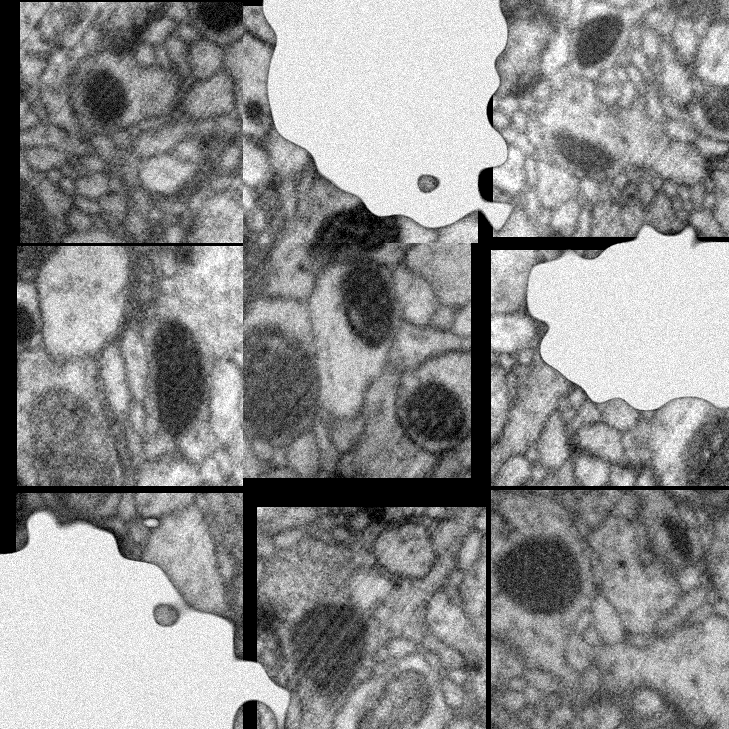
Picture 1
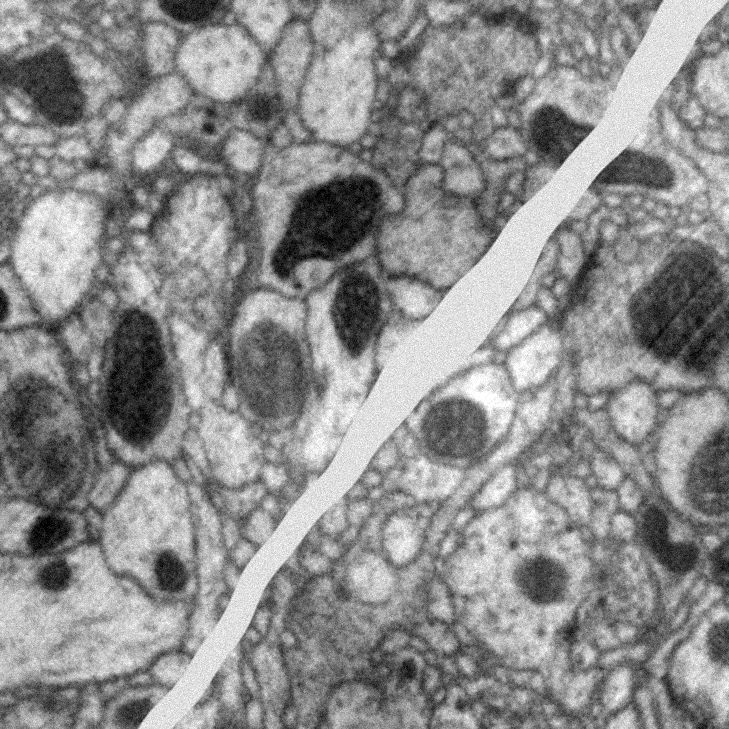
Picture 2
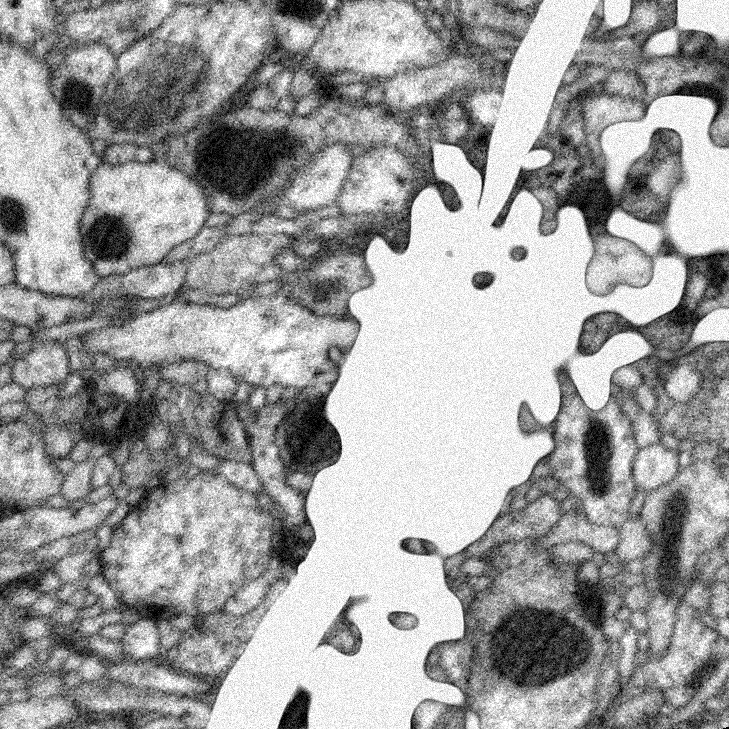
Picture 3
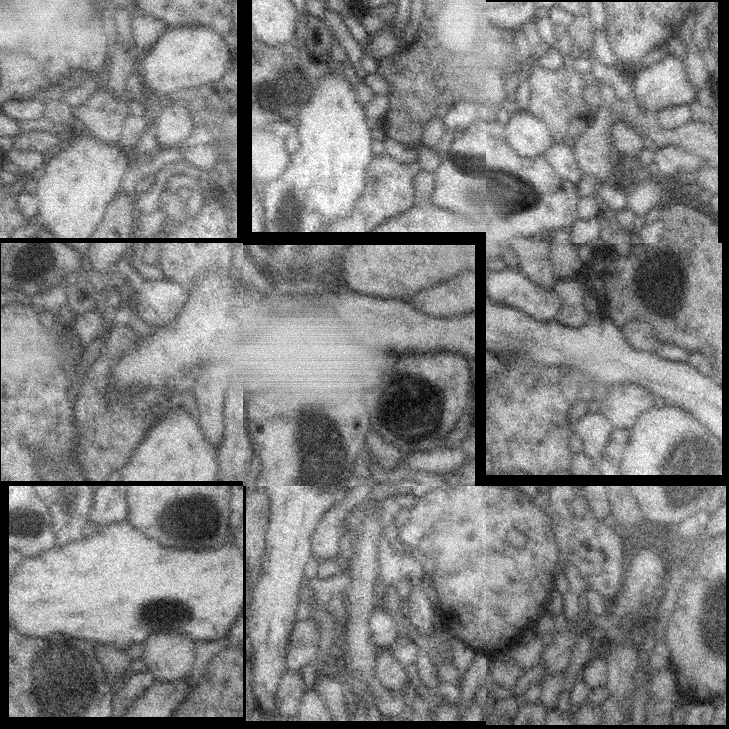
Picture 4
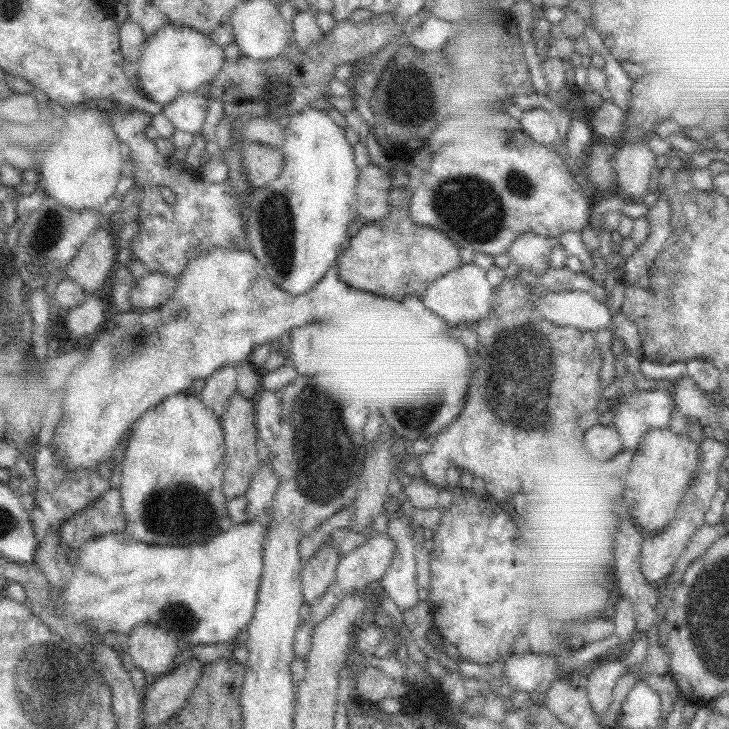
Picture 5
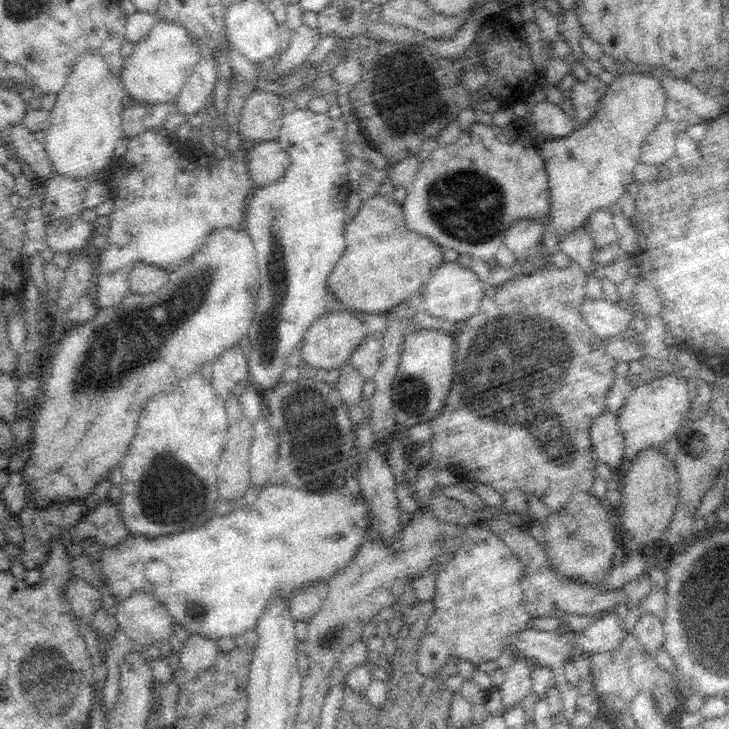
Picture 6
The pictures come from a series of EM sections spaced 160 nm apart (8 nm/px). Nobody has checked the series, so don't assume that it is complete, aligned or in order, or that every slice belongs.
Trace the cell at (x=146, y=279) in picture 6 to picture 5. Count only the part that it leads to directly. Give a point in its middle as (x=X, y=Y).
(x=155, y=291)

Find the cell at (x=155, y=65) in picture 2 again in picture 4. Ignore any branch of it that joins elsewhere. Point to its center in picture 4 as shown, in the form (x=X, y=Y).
(x=146, y=30)

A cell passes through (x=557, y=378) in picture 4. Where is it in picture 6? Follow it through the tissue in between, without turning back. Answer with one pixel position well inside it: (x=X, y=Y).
(x=530, y=378)

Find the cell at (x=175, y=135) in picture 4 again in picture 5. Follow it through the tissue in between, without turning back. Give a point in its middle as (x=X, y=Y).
(x=188, y=112)

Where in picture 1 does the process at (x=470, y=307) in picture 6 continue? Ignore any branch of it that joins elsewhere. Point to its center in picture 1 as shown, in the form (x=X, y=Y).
(x=418, y=301)

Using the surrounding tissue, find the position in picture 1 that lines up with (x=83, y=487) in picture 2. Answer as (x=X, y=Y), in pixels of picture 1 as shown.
(x=113, y=504)

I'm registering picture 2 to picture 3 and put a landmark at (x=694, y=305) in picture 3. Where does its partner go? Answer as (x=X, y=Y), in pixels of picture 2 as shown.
(x=385, y=46)

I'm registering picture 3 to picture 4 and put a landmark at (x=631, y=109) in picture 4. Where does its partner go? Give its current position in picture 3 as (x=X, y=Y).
(x=716, y=564)

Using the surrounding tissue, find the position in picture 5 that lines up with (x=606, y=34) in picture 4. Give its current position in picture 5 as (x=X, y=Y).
(x=617, y=33)

